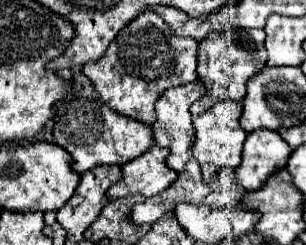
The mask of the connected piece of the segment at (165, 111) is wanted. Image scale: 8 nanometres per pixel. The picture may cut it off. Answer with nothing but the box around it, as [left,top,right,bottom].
[152,80,206,172]

